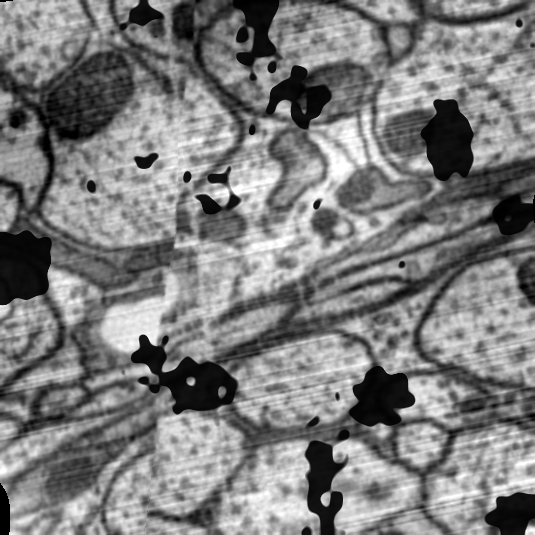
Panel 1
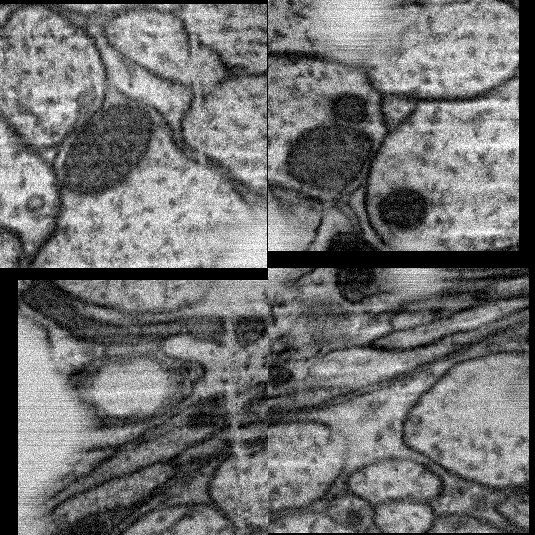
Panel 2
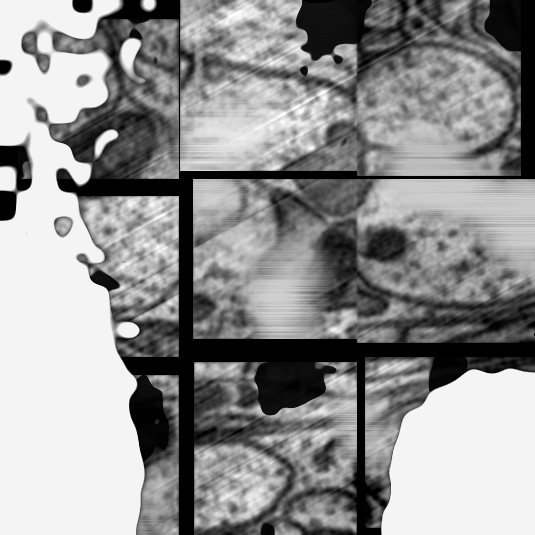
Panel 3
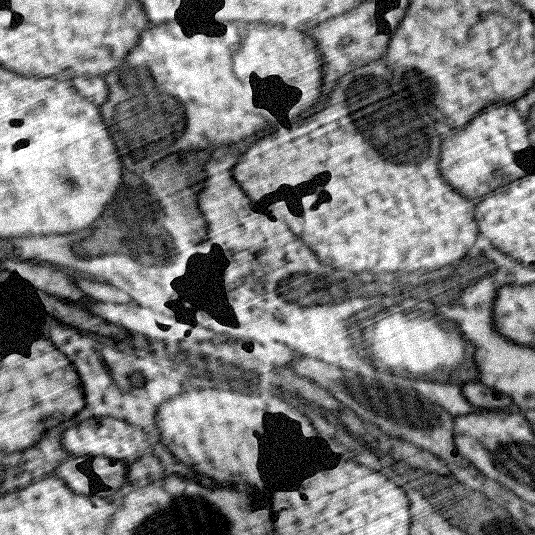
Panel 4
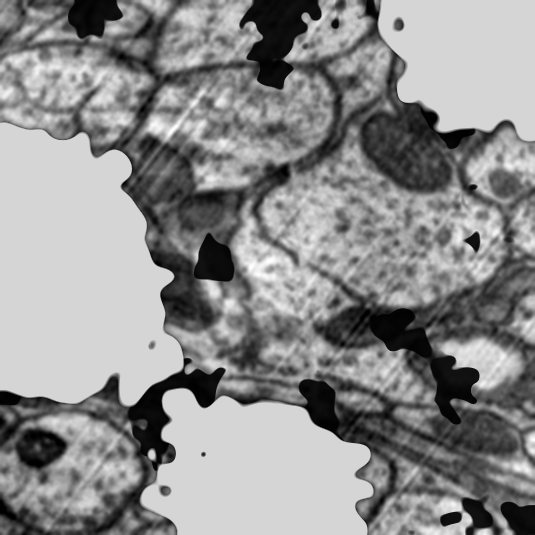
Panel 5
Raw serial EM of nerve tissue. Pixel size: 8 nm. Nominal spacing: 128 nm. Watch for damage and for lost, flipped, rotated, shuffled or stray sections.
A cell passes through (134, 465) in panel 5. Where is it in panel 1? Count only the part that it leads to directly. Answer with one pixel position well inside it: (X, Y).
(534, 319)

